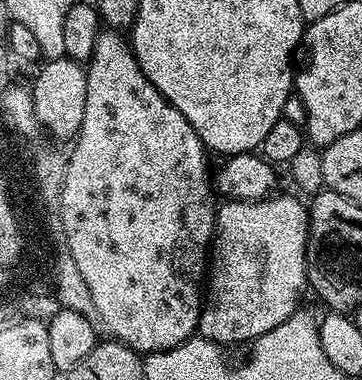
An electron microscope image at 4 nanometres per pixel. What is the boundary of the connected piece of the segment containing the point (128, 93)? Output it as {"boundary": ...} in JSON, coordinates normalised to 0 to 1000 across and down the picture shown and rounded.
{"boundary":[[[279,76],[271,97],[260,108],[260,139],[254,153],[240,158],[238,184],[243,189],[243,211],[238,213],[238,297],[227,297],[227,329],[221,347],[210,353],[204,374],[196,379],[199,403],[185,411],[185,429],[180,434],[180,476],[171,479],[169,518],[160,532],[160,563],[166,571],[163,605],[177,608],[174,637],[188,653],[188,663],[204,676],[204,697],[215,697],[218,713],[227,716],[227,729],[238,737],[238,753],[249,758],[249,782],[260,782],[260,813],[265,816],[265,839],[273,858],[301,871],[307,889],[326,903],[343,903],[362,924],[378,929],[406,929],[414,924],[467,924],[492,908],[503,908],[517,892],[533,889],[544,879],[544,861],[550,855],[550,834],[558,811],[558,784],[552,787],[552,766],[558,776],[558,758],[569,745],[569,705],[577,700],[580,642],[588,634],[597,592],[597,558],[602,547],[602,524],[591,511],[591,471],[580,458],[575,461],[575,416],[577,400],[569,395],[564,374],[547,361],[547,350],[536,350],[536,339],[525,329],[525,318],[514,318],[514,308],[503,308],[503,297],[492,297],[492,287],[481,287],[470,274],[453,263],[448,245],[436,245],[436,234],[425,234],[425,224],[403,203],[403,192],[392,192],[392,182],[381,171],[373,145],[365,142],[365,126],[356,105],[345,100],[329,82],[307,76]]]}

